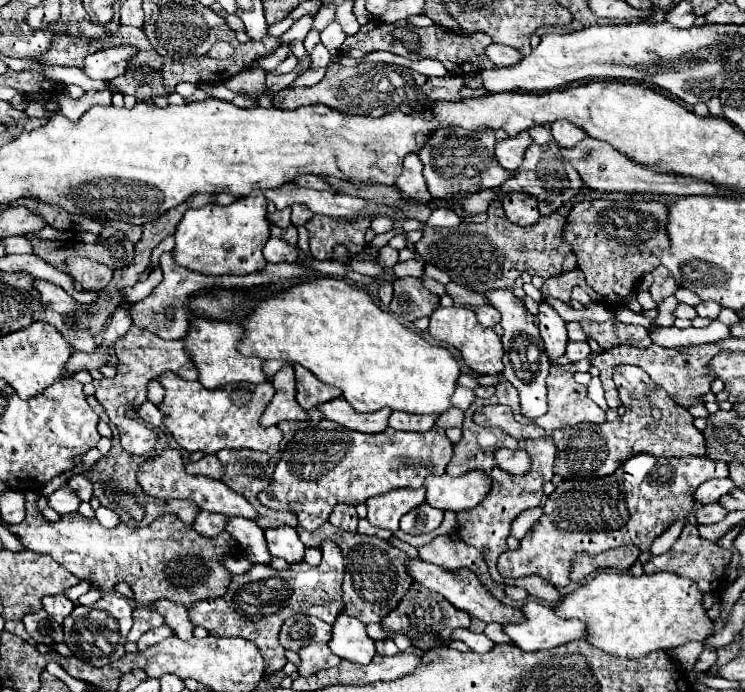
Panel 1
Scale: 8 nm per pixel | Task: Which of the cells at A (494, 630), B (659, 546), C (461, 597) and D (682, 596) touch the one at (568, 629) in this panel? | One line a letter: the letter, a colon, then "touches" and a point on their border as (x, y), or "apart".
A: touches (506, 634)
B: apart
C: touches (515, 622)
D: touches (570, 618)

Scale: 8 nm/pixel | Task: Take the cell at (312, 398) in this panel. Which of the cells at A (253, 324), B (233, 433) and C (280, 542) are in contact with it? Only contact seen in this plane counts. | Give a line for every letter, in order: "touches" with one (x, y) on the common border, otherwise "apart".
A: touches (319, 378)
B: apart
C: apart

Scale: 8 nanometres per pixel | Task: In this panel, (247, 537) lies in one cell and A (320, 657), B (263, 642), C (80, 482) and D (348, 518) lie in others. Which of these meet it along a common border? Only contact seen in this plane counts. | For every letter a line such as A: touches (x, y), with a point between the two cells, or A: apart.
A: apart
B: touches (260, 563)
C: apart
D: apart

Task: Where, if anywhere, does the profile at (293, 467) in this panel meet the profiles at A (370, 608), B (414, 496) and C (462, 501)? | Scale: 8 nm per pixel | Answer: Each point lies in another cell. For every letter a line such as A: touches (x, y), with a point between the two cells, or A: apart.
A: touches (311, 530)
B: touches (392, 490)
C: touches (431, 474)

